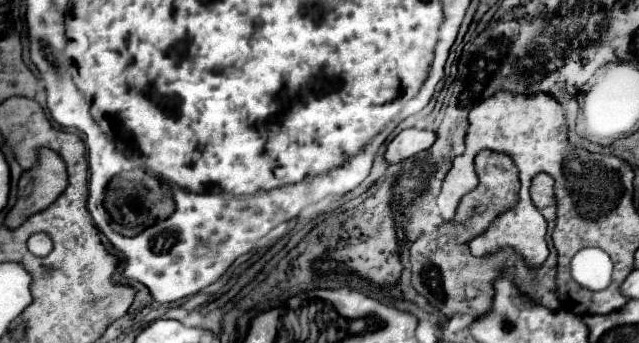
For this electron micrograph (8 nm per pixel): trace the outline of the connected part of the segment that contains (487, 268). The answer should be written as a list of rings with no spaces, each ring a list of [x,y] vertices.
[[[481,151],[477,155],[477,175],[479,185],[471,189],[471,193],[463,195],[457,205],[457,213],[449,223],[443,223],[431,233],[421,233],[411,245],[411,265],[413,265],[413,287],[441,313],[473,313],[479,317],[489,311],[493,301],[493,279],[499,275],[507,275],[519,287],[523,297],[535,301],[549,309],[557,310],[562,303],[552,290],[556,290],[557,251],[552,241],[552,233],[556,226],[556,198],[554,179],[549,175],[537,175],[531,183],[531,199],[533,205],[545,217],[548,228],[546,240],[551,253],[539,269],[529,269],[524,259],[514,250],[504,248],[486,257],[475,257],[469,249],[469,241],[483,233],[495,217],[505,213],[517,203],[519,193],[519,171],[511,157],[499,151]]]

